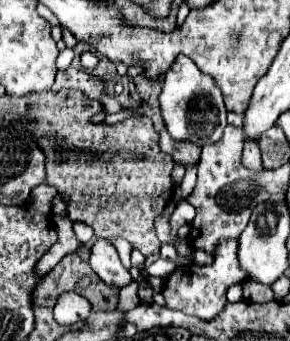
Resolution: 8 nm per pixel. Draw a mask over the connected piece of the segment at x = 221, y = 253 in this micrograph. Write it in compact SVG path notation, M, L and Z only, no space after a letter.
M221 239L215 245L215 253L213 253L215 255L215 261L213 261L213 265L209 265L209 267L201 267L201 265L181 265L181 267L177 267L167 277L167 281L163 285L165 305L169 309L179 309L179 311L183 311L187 315L201 317L205 321L209 321L217 313L221 313L221 309L227 303L225 291L233 283L241 283L241 281L249 279L247 273L245 273L245 269L239 265L237 247L239 247L239 239Z

